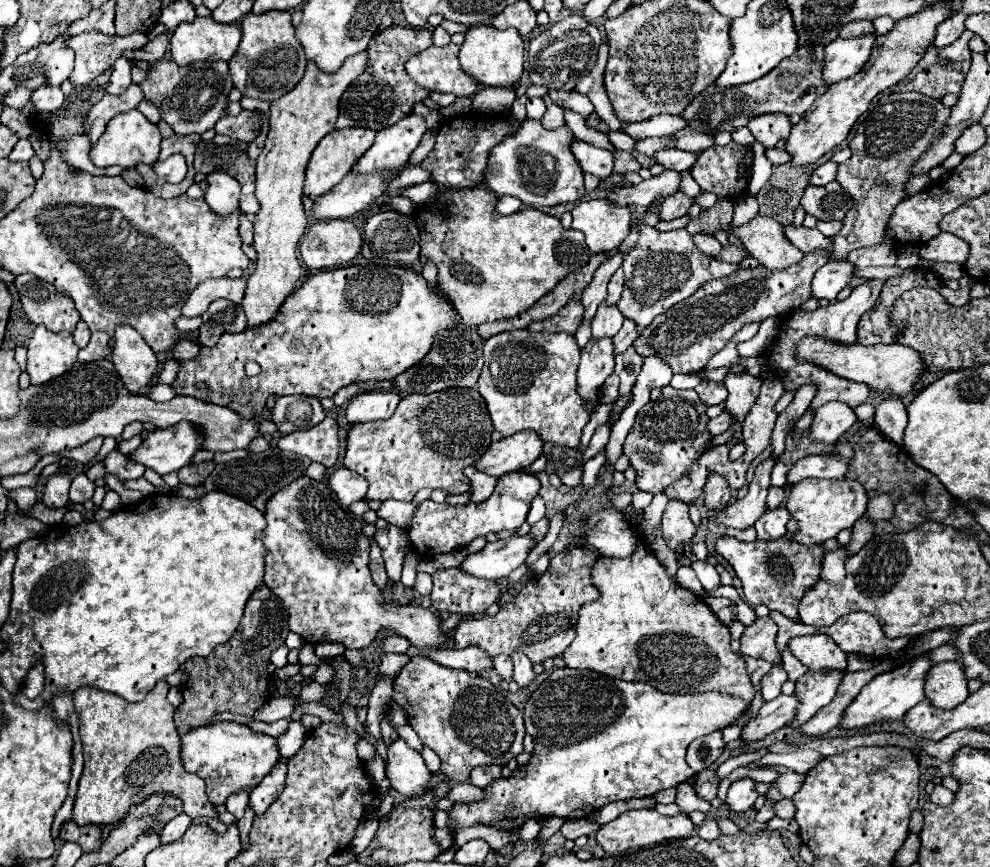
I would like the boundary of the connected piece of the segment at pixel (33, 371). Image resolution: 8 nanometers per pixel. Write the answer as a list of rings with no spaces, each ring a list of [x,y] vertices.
[[[36,326],[28,342],[26,372],[32,384],[44,384],[52,378],[68,372],[78,356],[78,346],[70,332],[50,332],[44,326]]]

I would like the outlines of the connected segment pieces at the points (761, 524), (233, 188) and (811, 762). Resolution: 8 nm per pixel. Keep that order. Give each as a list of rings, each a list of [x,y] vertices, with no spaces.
[[[784,508],[766,510],[758,522],[754,524],[758,540],[778,540],[786,536],[786,524],[790,520],[790,514]]]
[[[212,172],[206,176],[206,182],[208,182],[208,190],[204,200],[208,202],[208,206],[220,216],[232,214],[240,198],[238,180],[228,176],[226,172]]]
[[[796,750],[796,752],[790,752],[790,754],[766,754],[764,758],[760,760],[754,760],[750,764],[744,764],[746,768],[758,768],[758,766],[786,766],[794,772],[800,772],[800,774],[806,774],[812,766],[816,766],[824,756],[816,750]]]

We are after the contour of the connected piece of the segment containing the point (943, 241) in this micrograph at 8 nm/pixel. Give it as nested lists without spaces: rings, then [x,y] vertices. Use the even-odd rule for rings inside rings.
[[[940,232],[932,240],[928,240],[928,244],[920,246],[920,256],[934,264],[936,262],[964,264],[964,260],[968,258],[968,244],[954,234]]]

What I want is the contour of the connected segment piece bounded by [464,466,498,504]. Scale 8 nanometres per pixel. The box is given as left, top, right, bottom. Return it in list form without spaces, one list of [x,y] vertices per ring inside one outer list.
[[[468,466],[464,472],[470,478],[470,502],[478,504],[478,502],[488,500],[494,492],[494,486],[496,486],[498,478],[492,478],[484,472],[478,472],[474,466]]]

